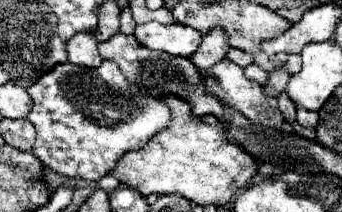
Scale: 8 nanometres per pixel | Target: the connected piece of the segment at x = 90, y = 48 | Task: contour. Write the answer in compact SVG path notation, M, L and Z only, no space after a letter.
M94 33L74 35L74 39L70 39L66 43L68 61L74 65L82 65L82 67L100 67L102 59L98 55L96 45L98 45L98 41L96 41Z

